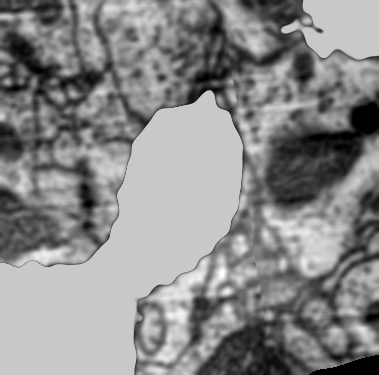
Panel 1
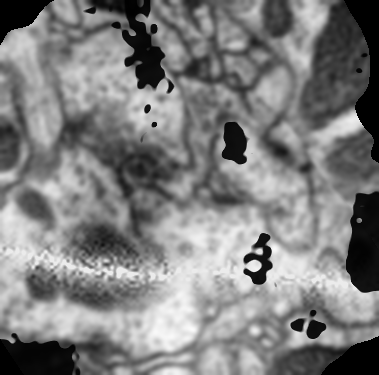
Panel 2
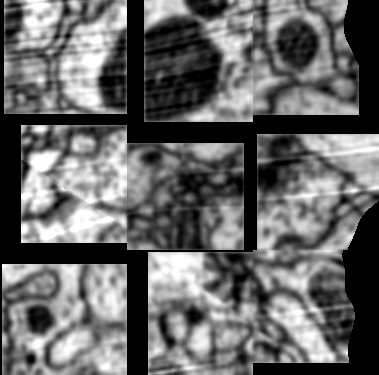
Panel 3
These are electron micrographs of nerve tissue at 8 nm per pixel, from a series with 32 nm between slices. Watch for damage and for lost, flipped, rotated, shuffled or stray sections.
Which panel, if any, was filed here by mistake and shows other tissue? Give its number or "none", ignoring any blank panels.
none

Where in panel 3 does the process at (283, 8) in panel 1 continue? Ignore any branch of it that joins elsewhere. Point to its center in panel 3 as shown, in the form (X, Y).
(301, 42)

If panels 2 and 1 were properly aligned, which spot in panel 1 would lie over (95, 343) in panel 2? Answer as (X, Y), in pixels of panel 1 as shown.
(373, 201)

